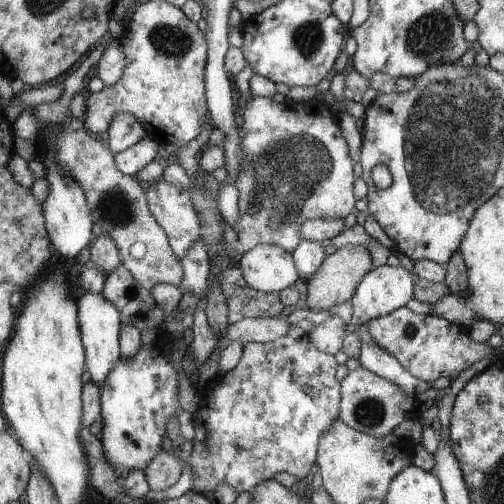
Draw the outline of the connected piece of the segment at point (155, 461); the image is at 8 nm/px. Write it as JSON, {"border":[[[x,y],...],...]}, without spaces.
{"border":[[[166,450],[158,452],[144,469],[151,490],[166,490],[176,484],[181,476],[184,463],[176,454]]]}

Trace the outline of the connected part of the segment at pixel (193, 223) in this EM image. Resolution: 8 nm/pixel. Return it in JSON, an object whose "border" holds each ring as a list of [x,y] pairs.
{"border":[[[159,179],[152,182],[150,188],[148,188],[147,202],[150,214],[154,216],[156,222],[166,232],[174,255],[181,261],[186,254],[190,254],[190,248],[194,246],[194,240],[201,237],[199,218],[194,210],[195,206],[189,190]]]}

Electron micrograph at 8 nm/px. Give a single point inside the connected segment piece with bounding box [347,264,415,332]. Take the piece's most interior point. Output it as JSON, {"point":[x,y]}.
{"point":[385,289]}

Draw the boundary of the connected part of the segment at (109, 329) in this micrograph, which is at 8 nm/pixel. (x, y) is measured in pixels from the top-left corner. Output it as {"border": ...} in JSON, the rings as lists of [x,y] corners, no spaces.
{"border":[[[81,291],[78,300],[78,318],[81,322],[82,342],[86,346],[86,369],[91,382],[101,385],[108,380],[121,357],[121,312],[102,293]]]}

